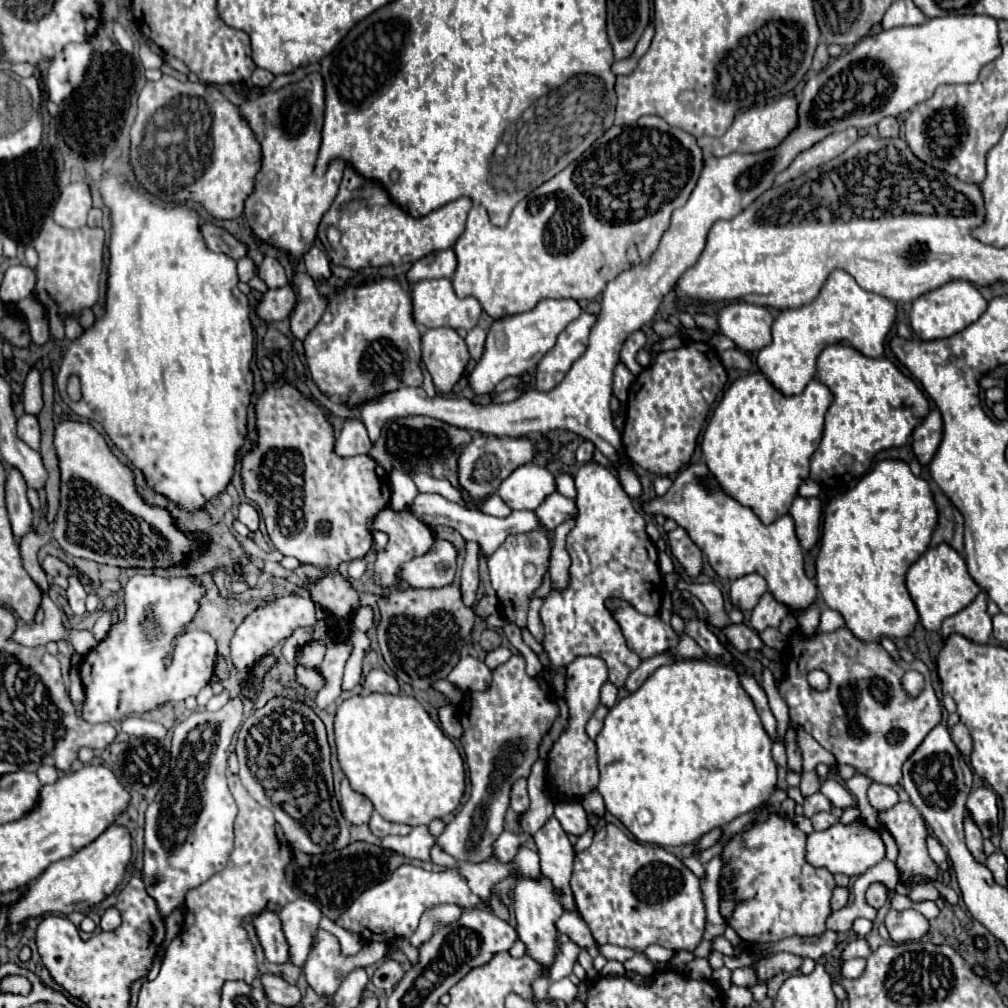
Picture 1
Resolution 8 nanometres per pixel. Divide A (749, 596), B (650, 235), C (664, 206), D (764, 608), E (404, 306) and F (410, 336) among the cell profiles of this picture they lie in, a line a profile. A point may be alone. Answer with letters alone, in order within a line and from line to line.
A
B C
D
E F

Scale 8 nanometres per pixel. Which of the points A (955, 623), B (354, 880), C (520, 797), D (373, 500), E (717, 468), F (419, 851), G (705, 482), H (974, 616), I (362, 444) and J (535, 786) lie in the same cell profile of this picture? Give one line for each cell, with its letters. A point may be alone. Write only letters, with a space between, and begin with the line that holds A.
A H
B
C
D
E
F
G
I
J

